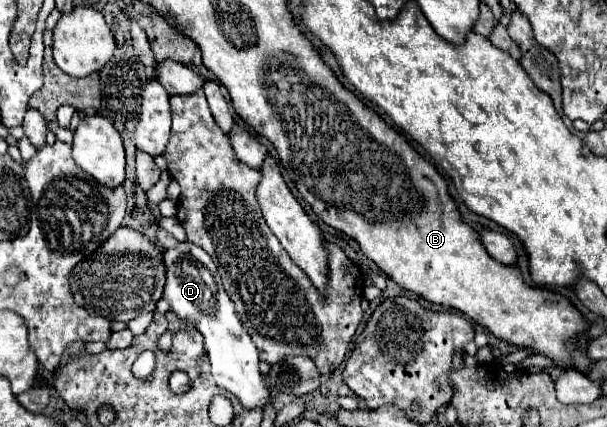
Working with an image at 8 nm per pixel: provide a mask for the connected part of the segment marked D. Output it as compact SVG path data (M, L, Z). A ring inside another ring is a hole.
M183 241L173 249L165 249L163 261L167 273L163 297L181 321L187 321L205 337L205 351L209 353L215 383L223 389L229 389L229 393L233 393L243 403L243 407L263 407L271 393L257 367L259 351L235 315L235 307L223 289L213 259L201 247Z

